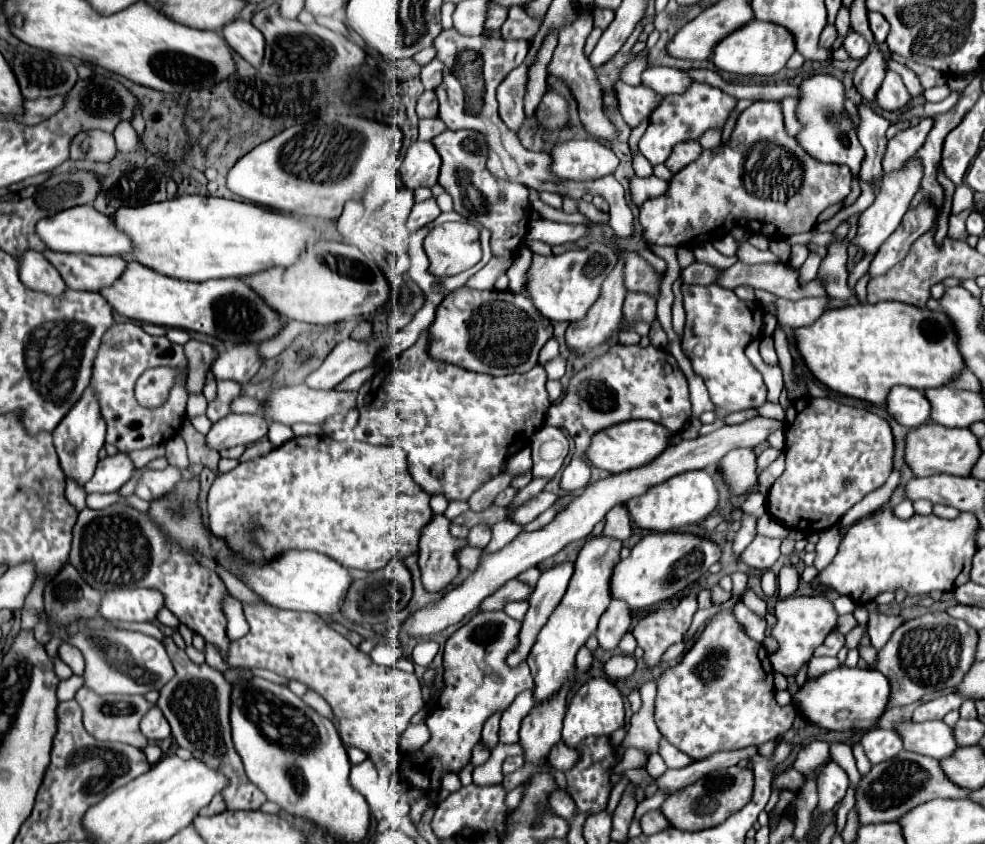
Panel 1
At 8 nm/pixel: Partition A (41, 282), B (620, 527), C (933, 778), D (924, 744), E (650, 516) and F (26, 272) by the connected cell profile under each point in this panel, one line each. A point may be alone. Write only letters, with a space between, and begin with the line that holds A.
A F
B
C
D
E

